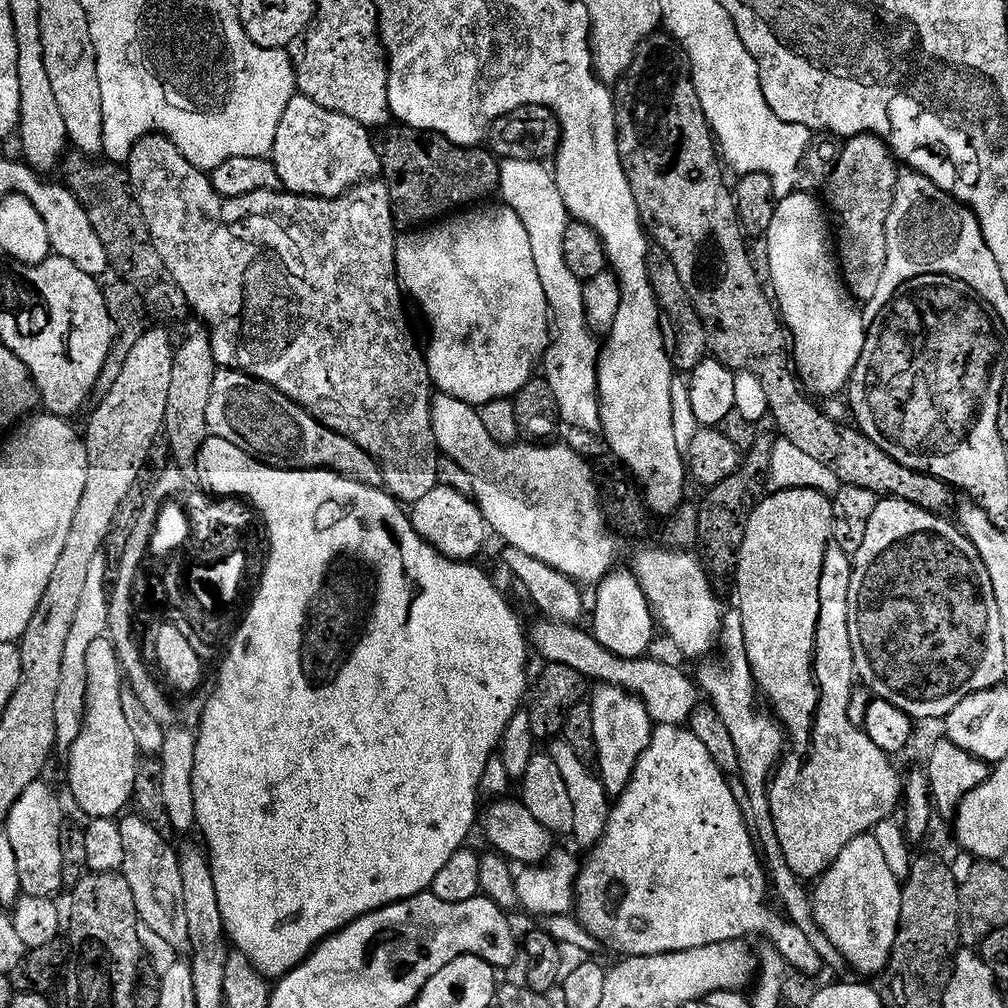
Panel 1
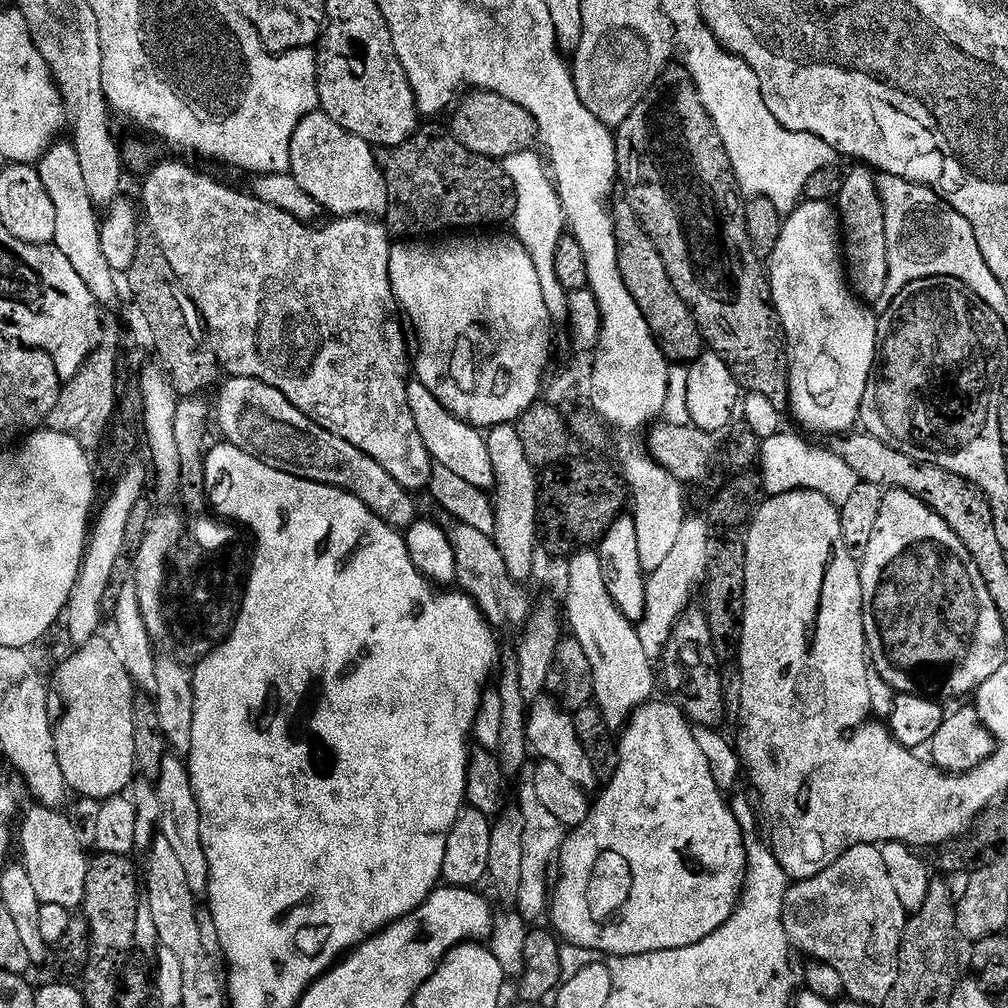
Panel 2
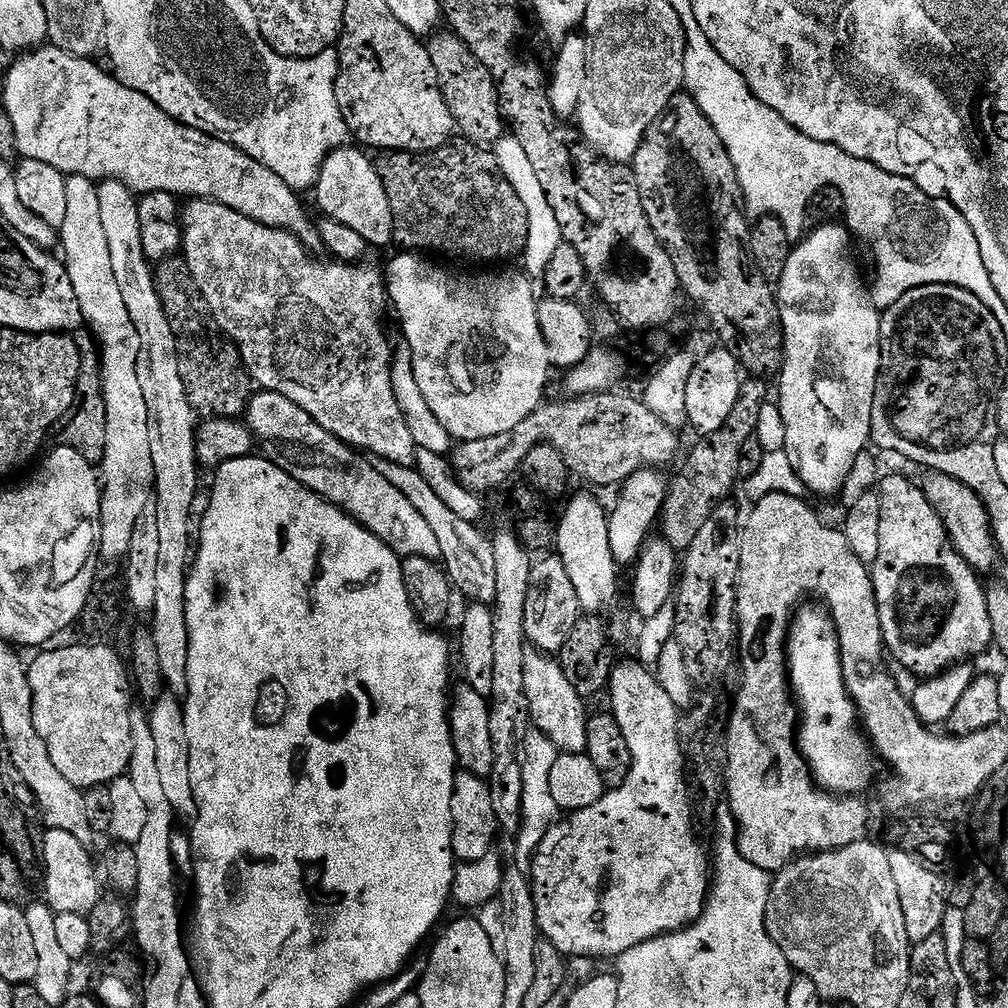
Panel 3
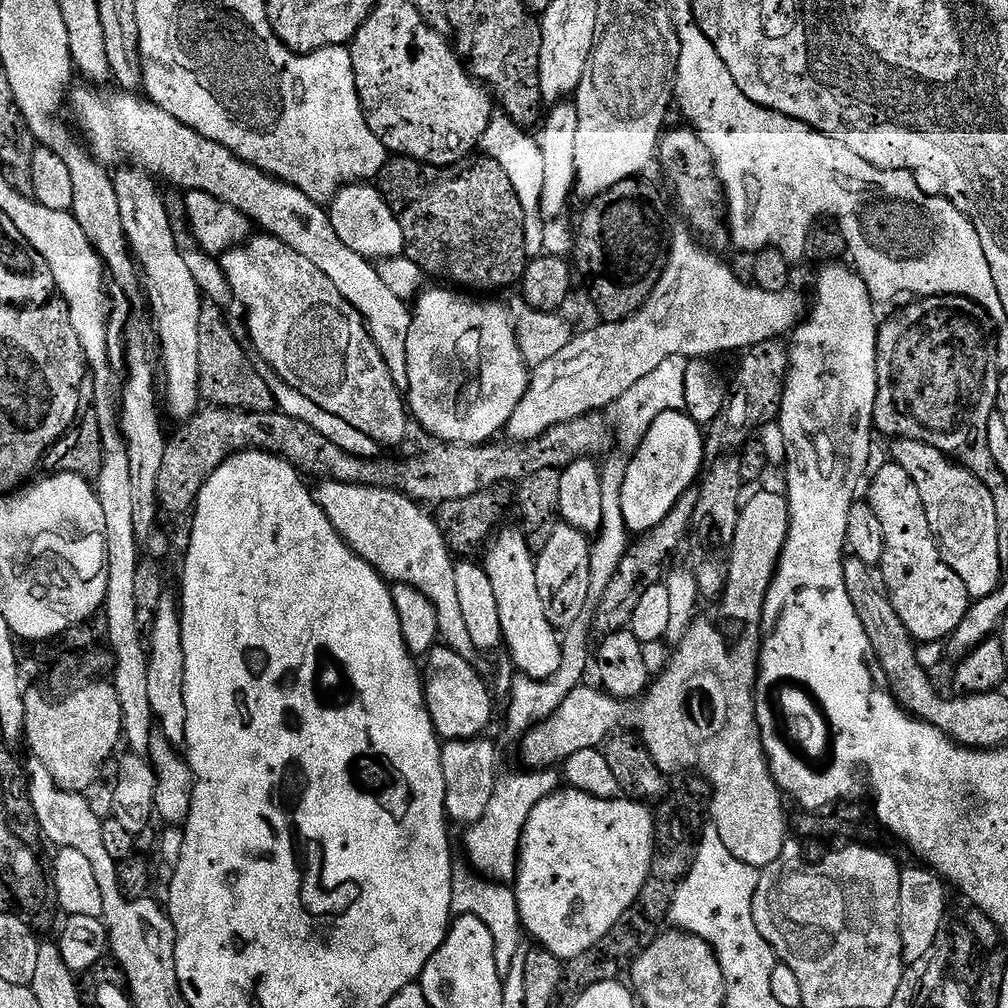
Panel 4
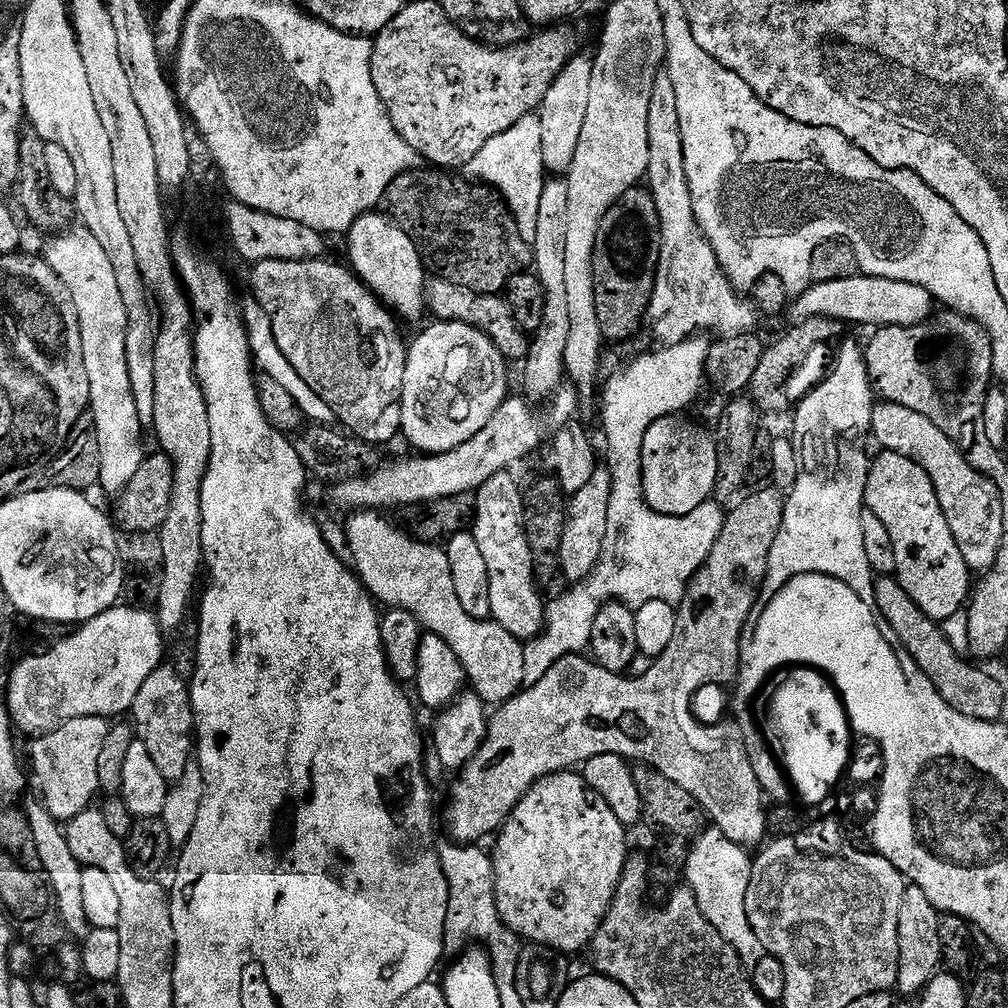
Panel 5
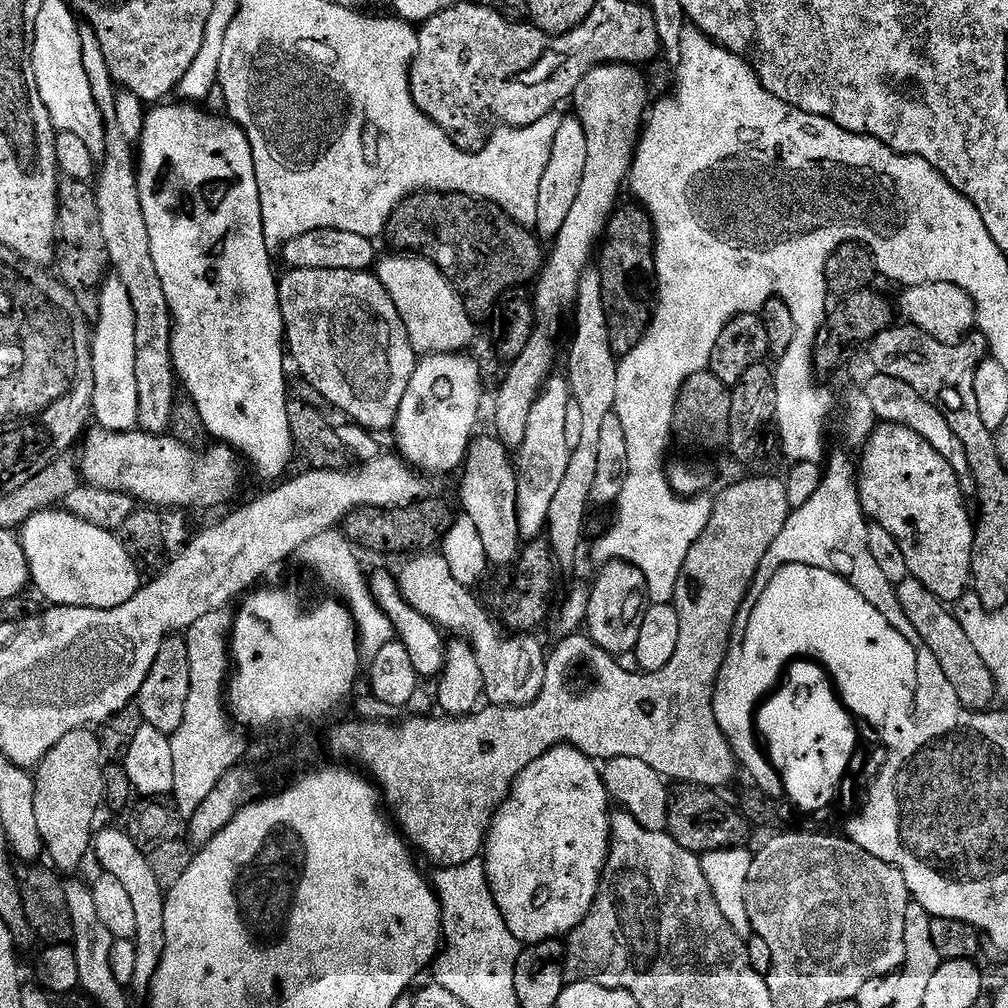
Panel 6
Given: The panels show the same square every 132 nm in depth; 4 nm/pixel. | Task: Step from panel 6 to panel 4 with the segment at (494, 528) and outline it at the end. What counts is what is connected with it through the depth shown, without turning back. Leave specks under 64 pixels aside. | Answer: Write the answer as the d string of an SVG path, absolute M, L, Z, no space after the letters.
M519 527L503 528L495 533L487 549L488 561L482 564L494 586L494 598L498 598L502 644L505 649L508 647L517 673L531 680L548 680L560 669L562 640L557 628L546 618L546 606L542 606L542 597L538 595L536 556L531 546Z

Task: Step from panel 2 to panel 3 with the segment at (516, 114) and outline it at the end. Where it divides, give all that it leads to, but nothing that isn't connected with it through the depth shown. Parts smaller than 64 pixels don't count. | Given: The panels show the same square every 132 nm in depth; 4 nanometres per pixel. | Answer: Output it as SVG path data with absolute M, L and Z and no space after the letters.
M437 30L427 37L426 47L430 54L430 62L434 66L436 84L440 88L442 98L456 119L459 135L465 141L481 146L495 145L505 135L506 125L500 112L500 96L496 93L496 81L474 58L474 54L451 30Z

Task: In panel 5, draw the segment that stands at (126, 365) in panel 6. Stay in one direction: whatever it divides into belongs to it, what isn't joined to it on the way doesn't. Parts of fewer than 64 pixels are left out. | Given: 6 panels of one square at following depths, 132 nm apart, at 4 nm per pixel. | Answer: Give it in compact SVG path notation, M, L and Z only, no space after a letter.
M83 226L73 227L65 231L57 240L48 244L48 249L42 252L43 259L66 282L66 290L70 290L70 298L74 298L74 306L78 306L78 322L82 330L82 354L86 362L86 374L90 378L90 424L98 434L98 458L102 458L102 474L99 487L108 492L119 494L138 474L146 455L144 440L140 437L142 425L138 418L138 406L134 402L134 390L130 386L130 366L126 366L126 330L128 329L128 314L126 302L122 300L122 290L118 290L118 277L114 274L114 266L106 256L98 238L90 234Z

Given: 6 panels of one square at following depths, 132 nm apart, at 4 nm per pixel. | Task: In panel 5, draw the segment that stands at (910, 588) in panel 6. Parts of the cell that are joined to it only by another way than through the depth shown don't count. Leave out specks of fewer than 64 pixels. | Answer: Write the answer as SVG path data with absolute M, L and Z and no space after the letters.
M895 575L882 576L876 580L876 608L881 616L884 616L894 626L894 634L906 646L906 650L918 662L920 669L934 682L938 694L946 698L954 710L966 714L970 718L979 720L999 721L1004 712L1004 688L988 672L983 672L975 663L967 664L961 653L950 646L950 642L944 636L943 627L937 621L931 620L926 614L922 614L920 607L902 590L899 580Z

